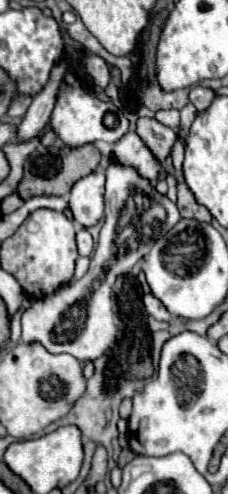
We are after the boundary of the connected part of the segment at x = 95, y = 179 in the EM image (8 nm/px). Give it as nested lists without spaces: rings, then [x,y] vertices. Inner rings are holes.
[[[96,170],[72,186],[68,196],[70,210],[74,220],[88,228],[96,226],[102,220],[102,192],[104,192],[104,176],[102,170]]]

